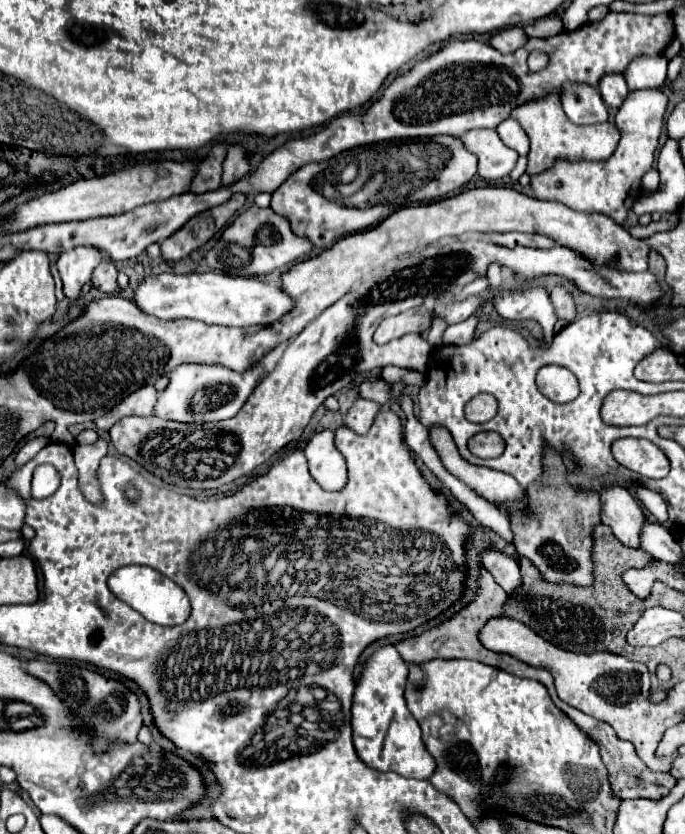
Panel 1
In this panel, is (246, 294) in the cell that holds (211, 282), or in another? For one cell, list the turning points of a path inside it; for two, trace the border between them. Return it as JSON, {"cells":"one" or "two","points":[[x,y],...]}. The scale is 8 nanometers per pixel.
{"cells":"one","points":[[229,288]]}

